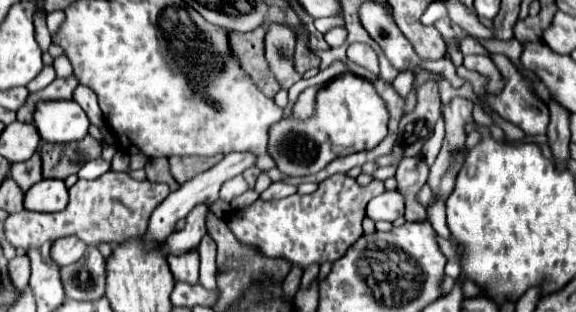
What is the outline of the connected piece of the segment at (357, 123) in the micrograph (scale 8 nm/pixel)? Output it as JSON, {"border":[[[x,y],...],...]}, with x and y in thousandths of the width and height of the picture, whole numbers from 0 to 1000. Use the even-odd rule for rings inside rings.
{"border":[[[594,237],[552,295],[552,372],[545,385],[517,397],[517,385],[493,378],[469,410],[465,487],[479,513],[483,545],[500,564],[549,558],[580,506],[653,474],[674,429],[674,385],[674,346],[646,263],[615,237]]]}

